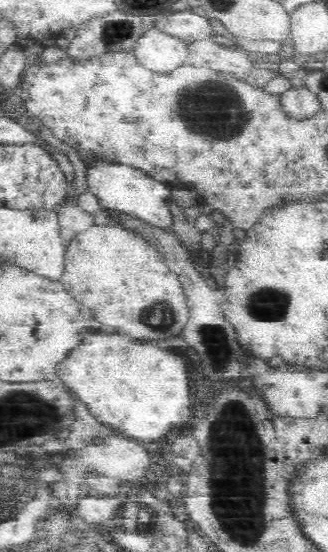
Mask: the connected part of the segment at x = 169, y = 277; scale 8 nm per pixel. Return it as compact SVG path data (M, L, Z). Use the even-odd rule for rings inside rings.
M111 224L89 227L67 245L65 262L65 272L60 282L71 297L93 309L97 321L105 325L105 331L125 333L145 341L163 341L182 334L188 315L181 277L170 269L164 255L138 235Z

